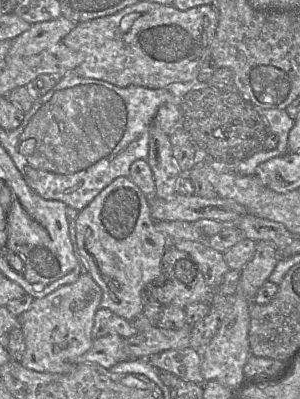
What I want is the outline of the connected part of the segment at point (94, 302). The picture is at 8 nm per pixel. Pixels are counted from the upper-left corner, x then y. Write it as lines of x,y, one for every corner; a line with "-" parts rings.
81,273
71,284
63,285
39,299
20,317
25,339
21,364
30,370
44,373
67,373
76,365
76,359
92,346
92,328
96,311
100,308
102,289
89,273

